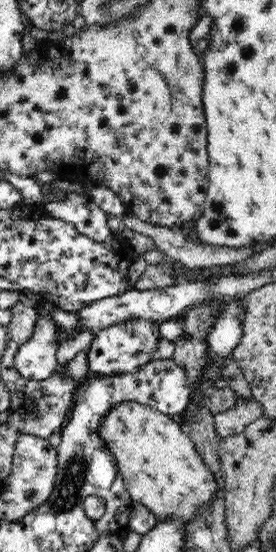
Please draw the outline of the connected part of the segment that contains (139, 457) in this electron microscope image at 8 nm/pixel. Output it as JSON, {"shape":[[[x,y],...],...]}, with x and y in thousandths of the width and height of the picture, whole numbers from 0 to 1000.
{"shape":[[[496,728],[442,730],[409,739],[409,746],[366,764],[359,779],[366,795],[424,835],[431,859],[449,870],[471,904],[536,920],[565,947],[583,947],[583,942],[638,942],[652,949],[681,951],[714,935],[728,935],[736,920],[757,920],[750,913],[793,891],[783,862],[754,841],[743,841],[725,819],[714,819],[710,806],[645,757],[620,757]]]}

